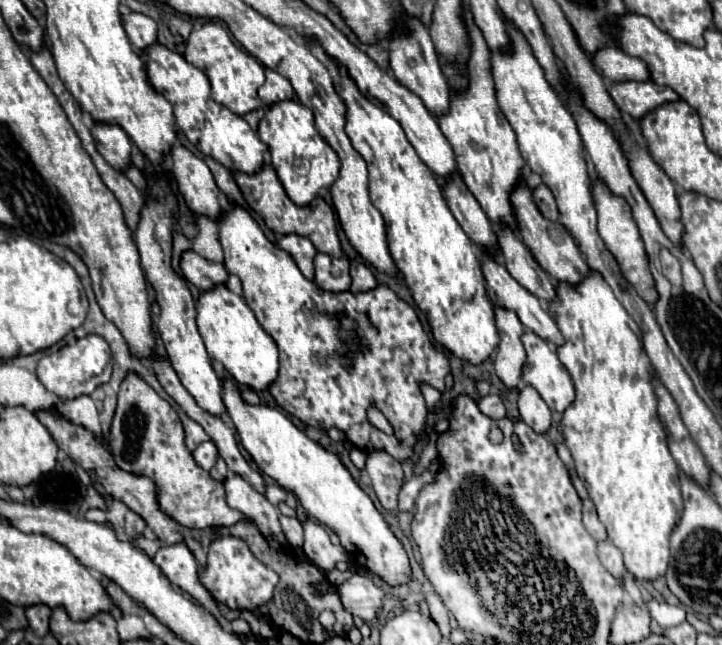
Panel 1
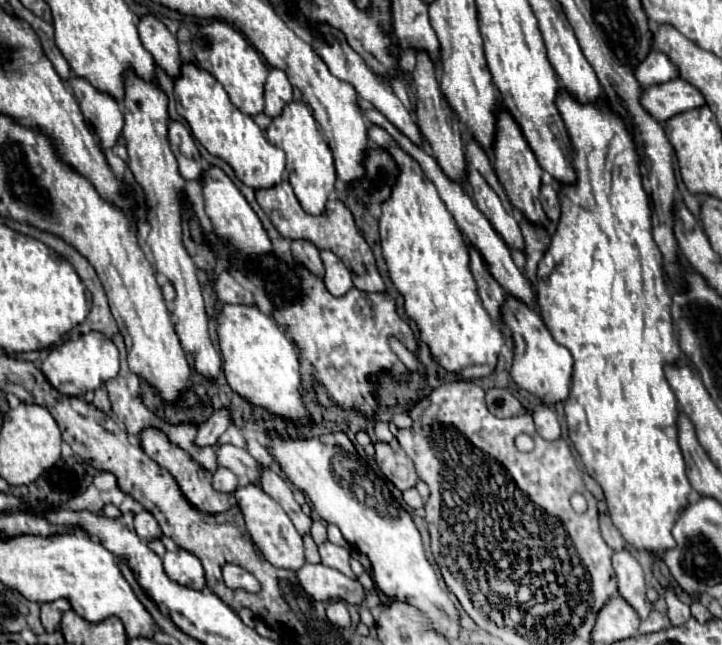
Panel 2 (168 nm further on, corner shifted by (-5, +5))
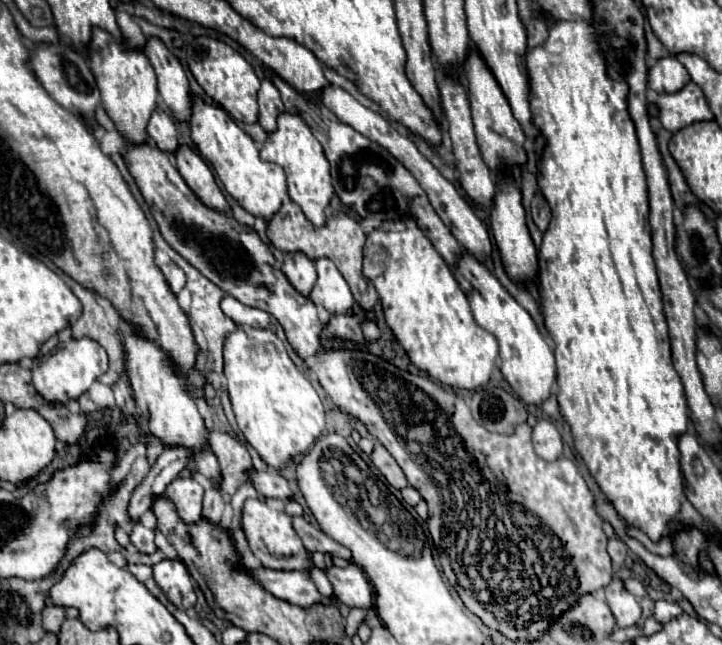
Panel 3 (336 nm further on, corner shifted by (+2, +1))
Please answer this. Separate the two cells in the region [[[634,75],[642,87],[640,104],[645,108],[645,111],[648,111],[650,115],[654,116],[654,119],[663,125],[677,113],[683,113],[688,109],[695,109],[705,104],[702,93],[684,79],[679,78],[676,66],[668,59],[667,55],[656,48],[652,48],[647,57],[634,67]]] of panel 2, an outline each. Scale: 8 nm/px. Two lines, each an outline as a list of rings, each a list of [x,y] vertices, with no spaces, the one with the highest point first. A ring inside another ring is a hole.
[[[652,48],[647,57],[634,67],[634,75],[642,88],[679,78],[676,66],[656,48]]]
[[[675,78],[666,83],[642,88],[640,104],[664,125],[665,121],[677,113],[701,107],[705,100],[702,93],[690,83],[682,78]]]

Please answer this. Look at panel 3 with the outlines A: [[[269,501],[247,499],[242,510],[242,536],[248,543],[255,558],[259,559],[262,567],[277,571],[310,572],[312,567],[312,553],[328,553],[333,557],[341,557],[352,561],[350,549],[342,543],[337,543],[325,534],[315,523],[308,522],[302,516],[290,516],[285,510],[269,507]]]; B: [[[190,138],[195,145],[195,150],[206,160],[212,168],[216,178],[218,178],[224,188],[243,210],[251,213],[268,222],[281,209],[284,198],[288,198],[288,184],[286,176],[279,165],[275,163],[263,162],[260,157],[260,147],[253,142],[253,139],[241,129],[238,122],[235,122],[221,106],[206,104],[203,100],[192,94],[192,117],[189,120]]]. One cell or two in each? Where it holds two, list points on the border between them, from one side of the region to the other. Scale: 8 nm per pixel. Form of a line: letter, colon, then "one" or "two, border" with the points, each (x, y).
A: two, border (292, 516), (291, 521), (294, 530), (302, 545), (310, 554)
B: one

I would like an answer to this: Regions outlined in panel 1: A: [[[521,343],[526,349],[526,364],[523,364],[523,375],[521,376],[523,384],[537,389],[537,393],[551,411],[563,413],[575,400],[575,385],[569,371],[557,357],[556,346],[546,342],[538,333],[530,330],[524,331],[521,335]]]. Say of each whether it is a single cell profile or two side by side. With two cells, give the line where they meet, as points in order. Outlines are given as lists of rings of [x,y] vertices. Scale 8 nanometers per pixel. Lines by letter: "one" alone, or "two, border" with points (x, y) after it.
A: one

